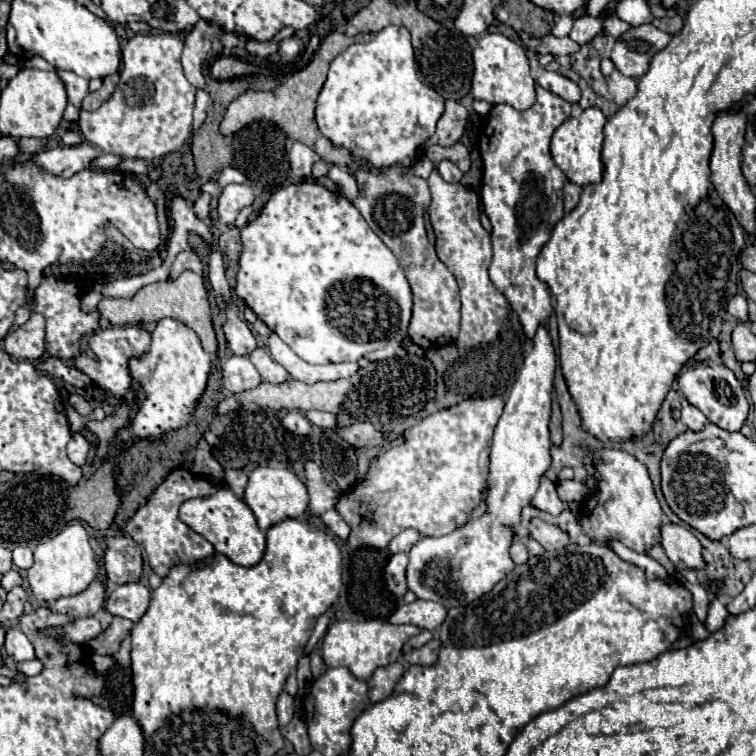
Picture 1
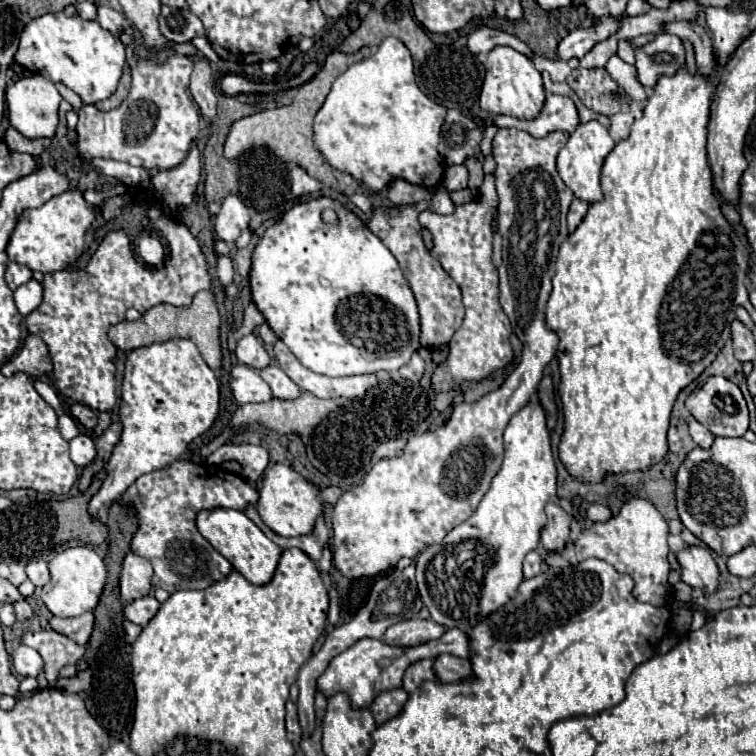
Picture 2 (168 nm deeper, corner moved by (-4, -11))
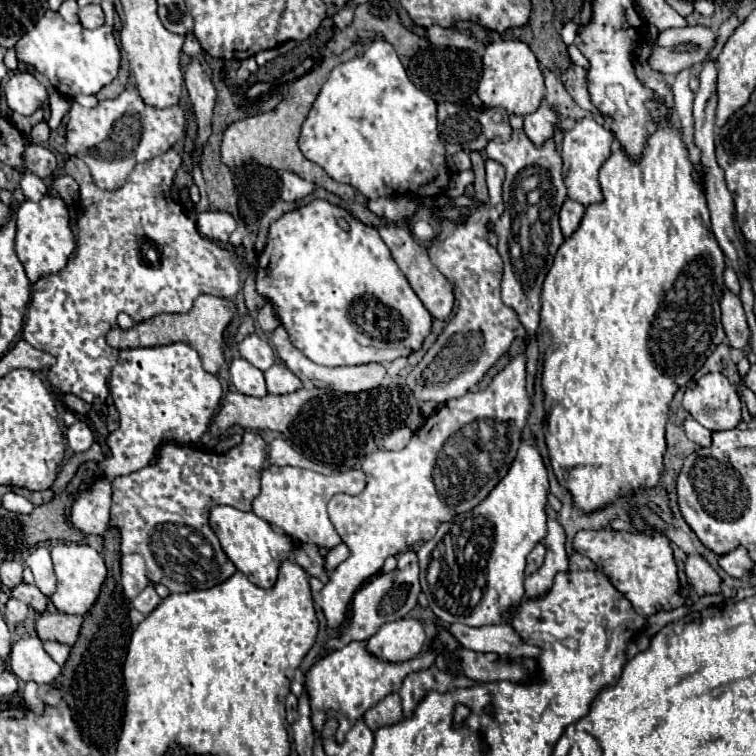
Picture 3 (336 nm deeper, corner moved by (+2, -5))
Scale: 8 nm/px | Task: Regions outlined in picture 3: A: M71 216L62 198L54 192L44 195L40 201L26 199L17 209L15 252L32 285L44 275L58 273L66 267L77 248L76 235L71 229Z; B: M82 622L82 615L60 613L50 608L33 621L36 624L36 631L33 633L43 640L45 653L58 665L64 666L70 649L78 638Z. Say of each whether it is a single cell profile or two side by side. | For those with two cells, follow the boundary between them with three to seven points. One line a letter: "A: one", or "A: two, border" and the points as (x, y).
A: one
B: two, border (43, 640), (48, 638), (58, 640), (70, 648)

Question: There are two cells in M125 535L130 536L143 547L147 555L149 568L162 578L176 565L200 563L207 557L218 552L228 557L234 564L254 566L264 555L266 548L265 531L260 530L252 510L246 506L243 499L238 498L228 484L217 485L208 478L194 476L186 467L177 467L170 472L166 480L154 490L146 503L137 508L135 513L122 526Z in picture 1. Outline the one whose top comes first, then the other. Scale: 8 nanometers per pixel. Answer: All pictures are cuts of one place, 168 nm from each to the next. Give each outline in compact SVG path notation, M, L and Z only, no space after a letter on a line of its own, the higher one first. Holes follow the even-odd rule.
M177 467L122 526L125 535L130 536L143 547L148 557L149 568L158 576L165 578L174 566L200 563L215 553L214 546L206 538L196 534L179 520L179 509L184 501L207 496L215 488L217 484L213 480L194 476L186 467Z
M228 484L217 485L207 496L188 499L181 504L179 520L206 538L214 551L228 557L234 564L254 566L264 555L266 548L265 531L260 530L252 510L246 506L243 499L238 498Z

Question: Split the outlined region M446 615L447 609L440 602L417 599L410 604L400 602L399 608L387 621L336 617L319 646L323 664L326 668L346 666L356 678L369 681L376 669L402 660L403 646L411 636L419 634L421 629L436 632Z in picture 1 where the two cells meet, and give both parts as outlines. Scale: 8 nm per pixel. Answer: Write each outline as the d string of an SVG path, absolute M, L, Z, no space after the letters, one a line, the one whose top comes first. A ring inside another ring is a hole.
M417 599L412 603L401 603L399 608L390 616L392 624L412 624L420 629L436 632L444 623L447 609L440 602Z
M336 617L335 621L329 625L319 650L326 668L346 666L356 678L369 681L376 669L402 660L405 642L420 632L421 629L412 624L396 625L388 620L351 620Z

